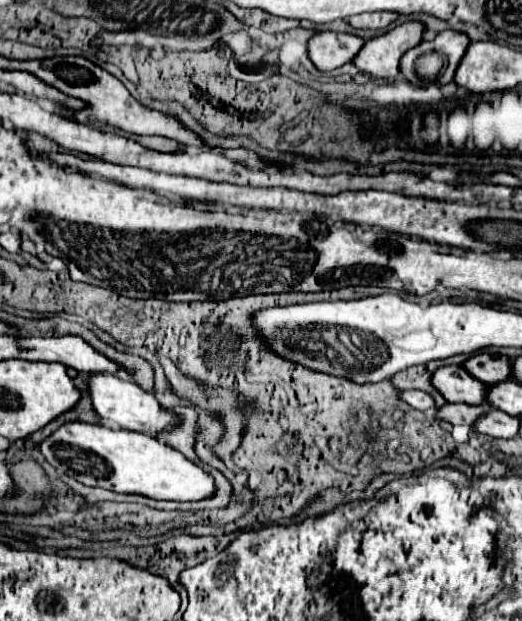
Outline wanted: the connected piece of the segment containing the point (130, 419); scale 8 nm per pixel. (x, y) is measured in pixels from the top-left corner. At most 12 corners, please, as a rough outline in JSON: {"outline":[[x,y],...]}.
{"outline":[[88,375],[110,429],[160,435],[182,417],[136,381]]}

